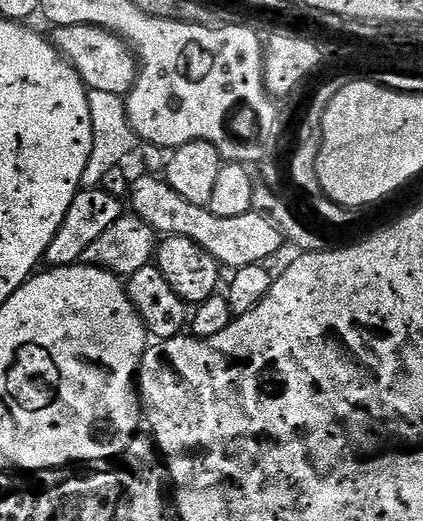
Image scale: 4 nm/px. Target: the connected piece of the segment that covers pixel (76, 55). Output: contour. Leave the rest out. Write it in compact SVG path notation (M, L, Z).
M72 24L52 29L51 43L76 69L89 90L108 92L124 97L137 80L137 57L128 44L115 32L94 24Z

